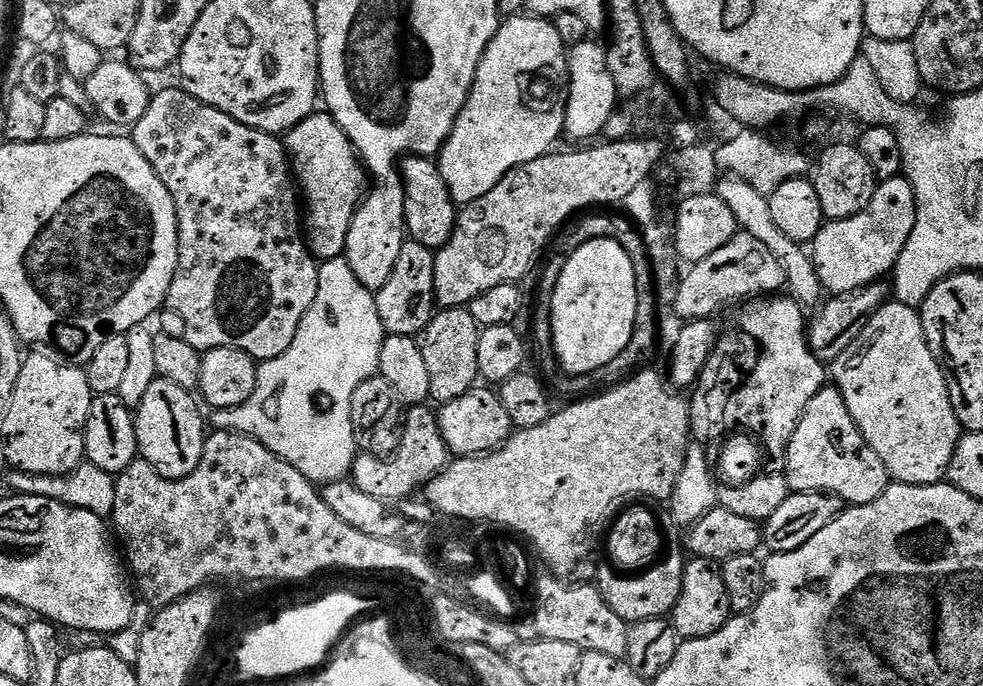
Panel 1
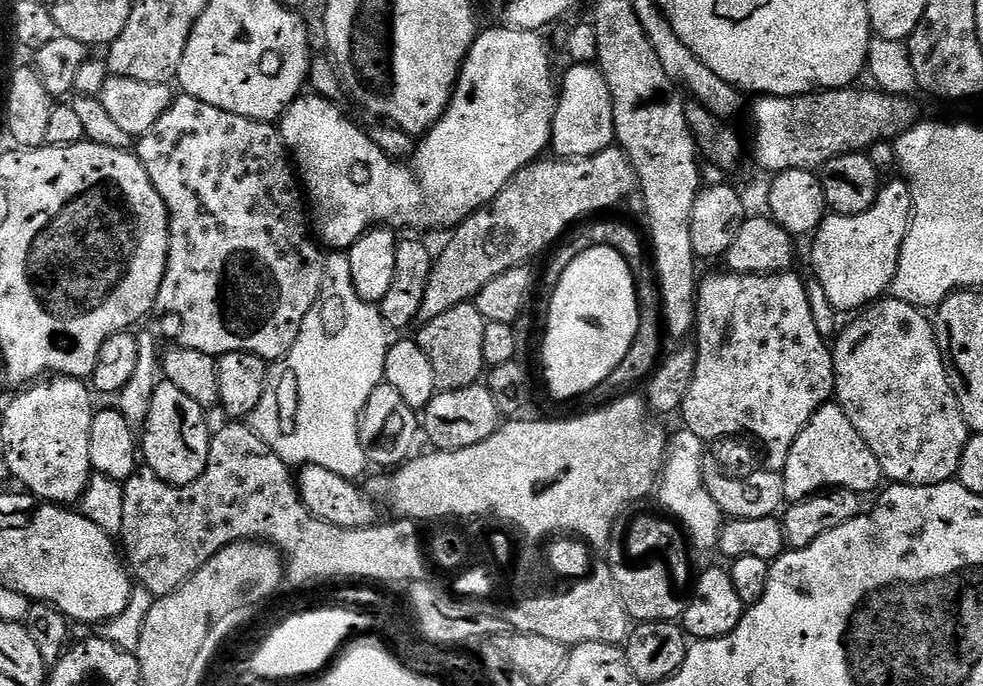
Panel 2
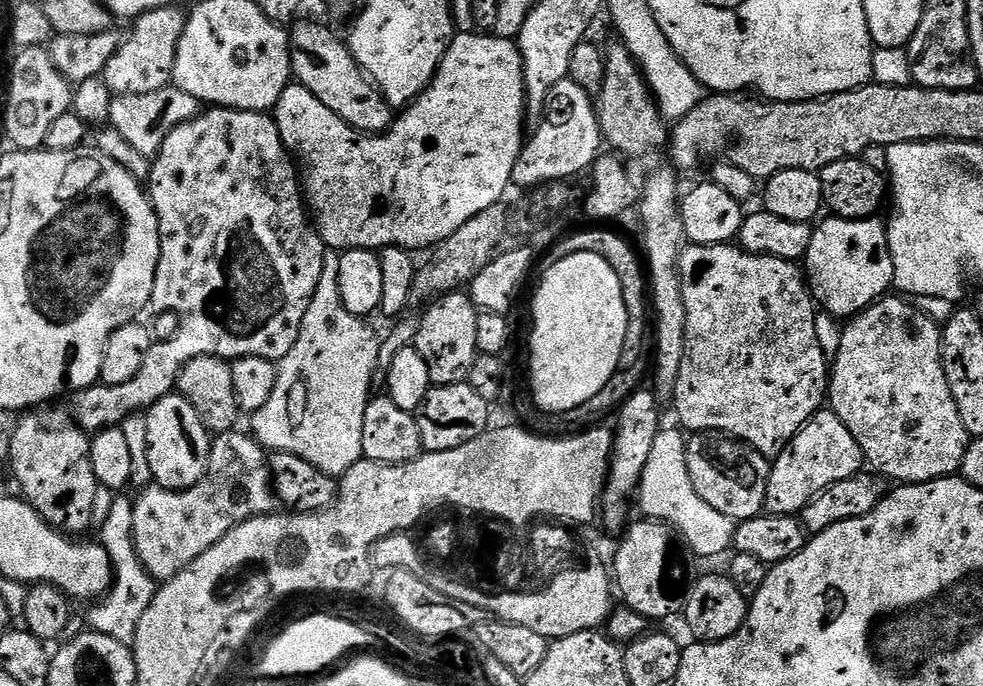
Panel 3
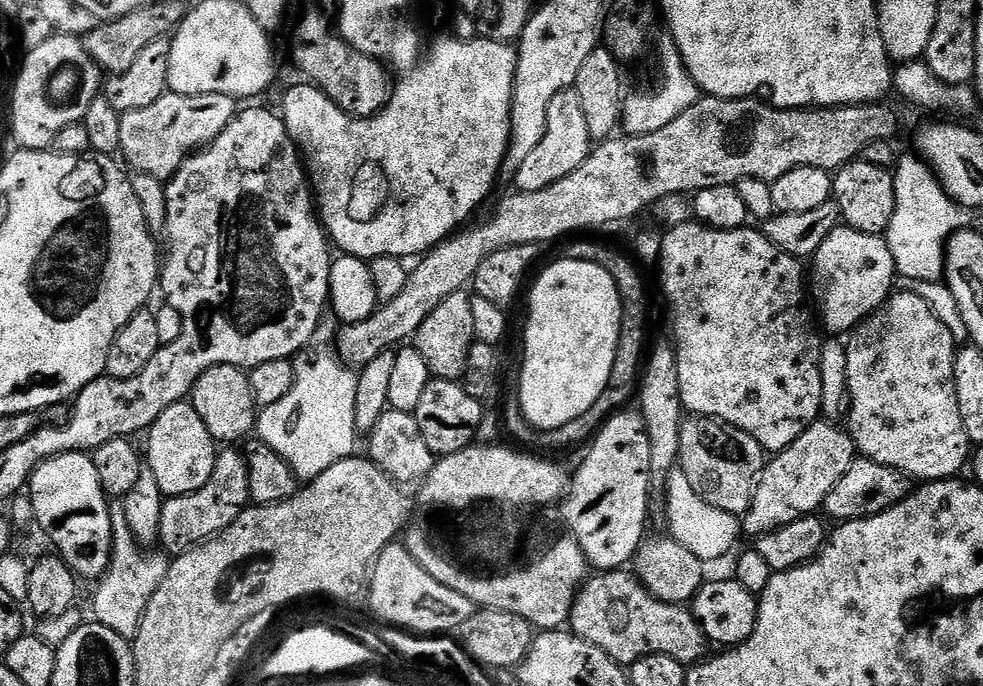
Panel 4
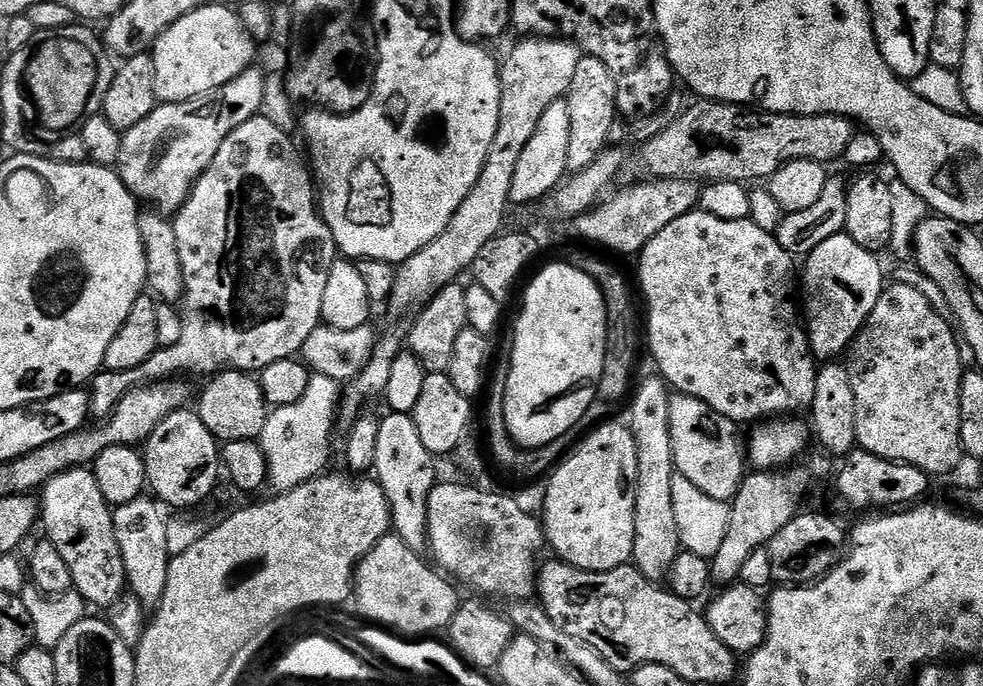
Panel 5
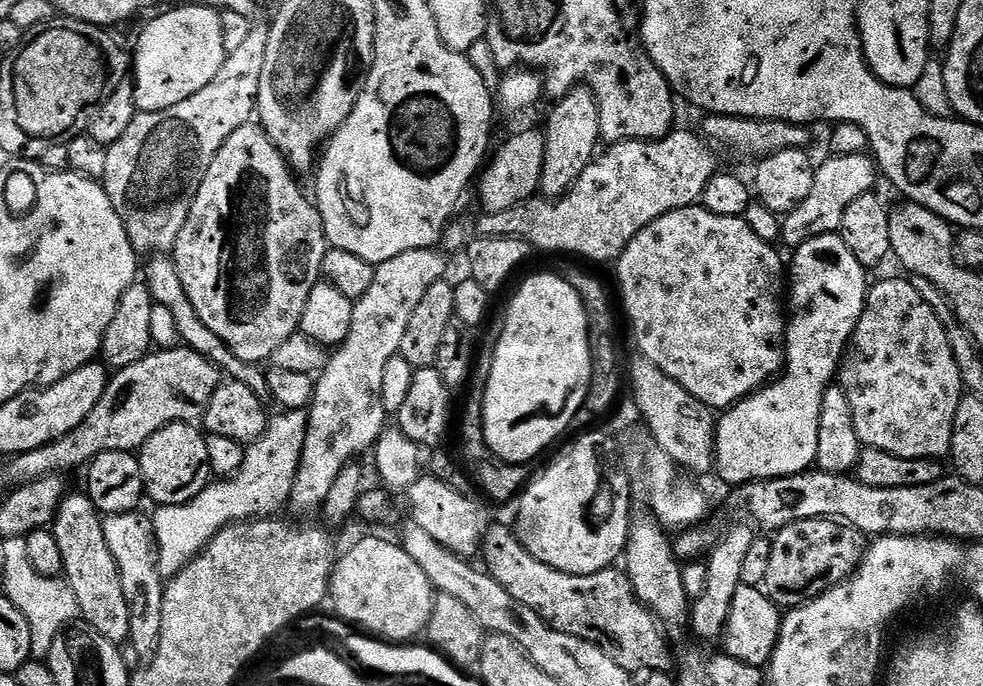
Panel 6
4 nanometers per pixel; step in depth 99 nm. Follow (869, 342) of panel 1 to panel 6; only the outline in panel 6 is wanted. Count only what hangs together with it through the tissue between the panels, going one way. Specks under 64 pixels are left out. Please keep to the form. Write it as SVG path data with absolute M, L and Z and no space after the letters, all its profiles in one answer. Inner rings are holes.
M880 280L868 290L868 304L838 373L839 387L850 398L854 426L864 448L886 450L900 458L940 460L952 450L960 399L966 394L964 376L952 349L952 340L932 304L908 280Z

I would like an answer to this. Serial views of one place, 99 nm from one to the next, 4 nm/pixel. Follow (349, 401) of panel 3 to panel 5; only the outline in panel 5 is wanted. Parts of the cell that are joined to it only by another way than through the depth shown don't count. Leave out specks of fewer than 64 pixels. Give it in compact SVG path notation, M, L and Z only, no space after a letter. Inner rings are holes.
M313 374L310 386L306 386L306 394L302 394L298 402L269 411L259 441L266 454L268 484L273 493L294 490L327 469L324 467L332 456L332 427L338 424L341 399L342 388L337 381Z

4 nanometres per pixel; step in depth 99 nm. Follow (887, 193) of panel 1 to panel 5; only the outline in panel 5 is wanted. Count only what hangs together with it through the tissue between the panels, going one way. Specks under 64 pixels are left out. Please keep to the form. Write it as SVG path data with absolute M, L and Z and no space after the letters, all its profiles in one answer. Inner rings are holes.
M847 234L826 238L802 264L802 312L806 317L808 345L820 362L843 357L852 346L864 323L870 318L878 298L884 293L886 279L881 257L854 242Z

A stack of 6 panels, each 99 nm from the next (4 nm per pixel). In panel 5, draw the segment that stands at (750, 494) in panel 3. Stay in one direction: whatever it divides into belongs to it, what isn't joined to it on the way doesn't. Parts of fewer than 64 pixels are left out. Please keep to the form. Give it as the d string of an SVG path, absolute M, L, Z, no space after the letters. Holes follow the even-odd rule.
M679 394L670 402L670 438L674 442L674 462L679 479L690 482L702 494L731 502L738 494L750 468L745 437L730 418L710 410L706 402Z

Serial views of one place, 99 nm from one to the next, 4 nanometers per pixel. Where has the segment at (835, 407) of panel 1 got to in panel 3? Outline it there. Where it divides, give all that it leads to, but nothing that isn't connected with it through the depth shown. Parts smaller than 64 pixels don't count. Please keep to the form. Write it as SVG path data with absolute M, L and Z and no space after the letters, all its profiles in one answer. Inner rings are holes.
M821 410L812 415L812 420L782 450L782 454L771 461L772 473L766 486L764 507L774 516L796 516L803 513L804 507L818 495L825 492L834 482L842 482L842 478L857 476L865 467L864 451L854 442L854 434L846 430L846 422L838 418L831 410Z

